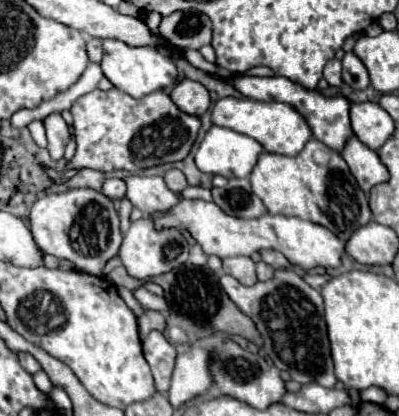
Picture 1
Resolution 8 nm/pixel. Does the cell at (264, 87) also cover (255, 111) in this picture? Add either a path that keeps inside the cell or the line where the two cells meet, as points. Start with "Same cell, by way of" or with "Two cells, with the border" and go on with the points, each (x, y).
Two cells, with the border (242, 97), (258, 101), (277, 101), (290, 104), (305, 117), (313, 131), (313, 137)

